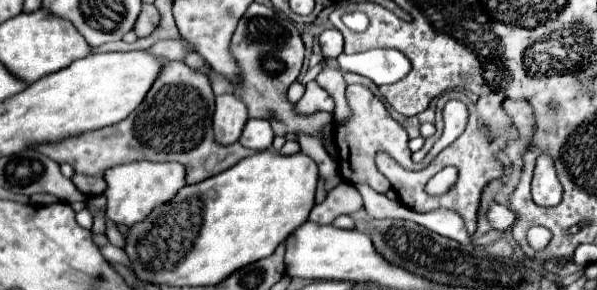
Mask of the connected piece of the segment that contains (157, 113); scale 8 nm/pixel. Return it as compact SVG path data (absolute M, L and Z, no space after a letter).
M169 61L143 103L127 119L105 129L67 137L53 145L37 145L35 151L53 157L57 163L69 163L75 169L75 187L87 197L95 197L105 191L105 169L139 159L183 163L187 167L187 181L199 183L255 153L239 143L219 145L213 137L213 111L215 95L207 75L189 69L181 61Z

